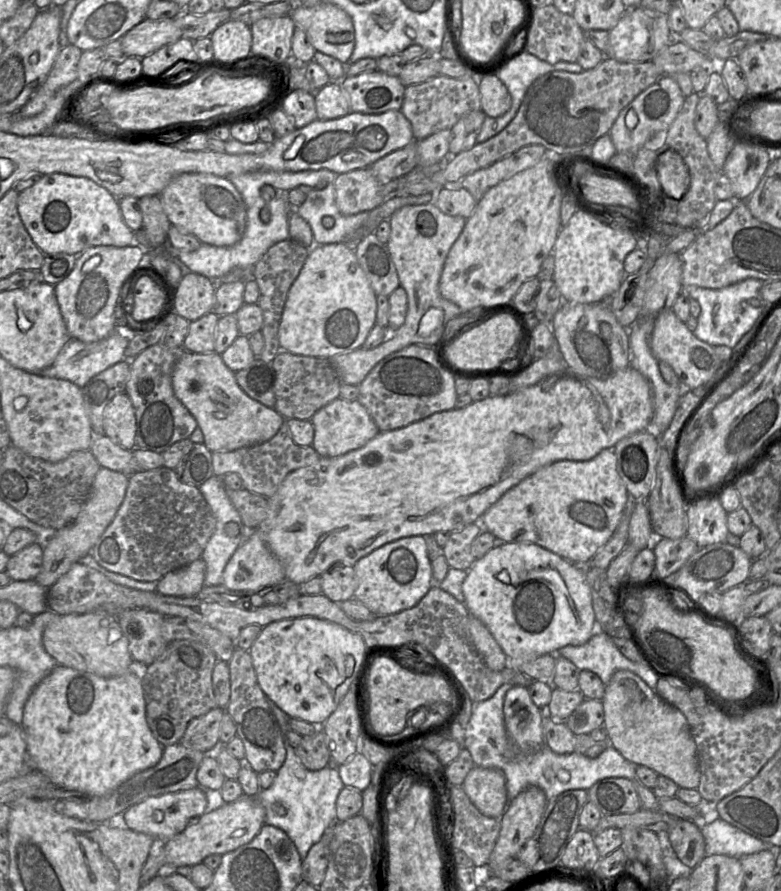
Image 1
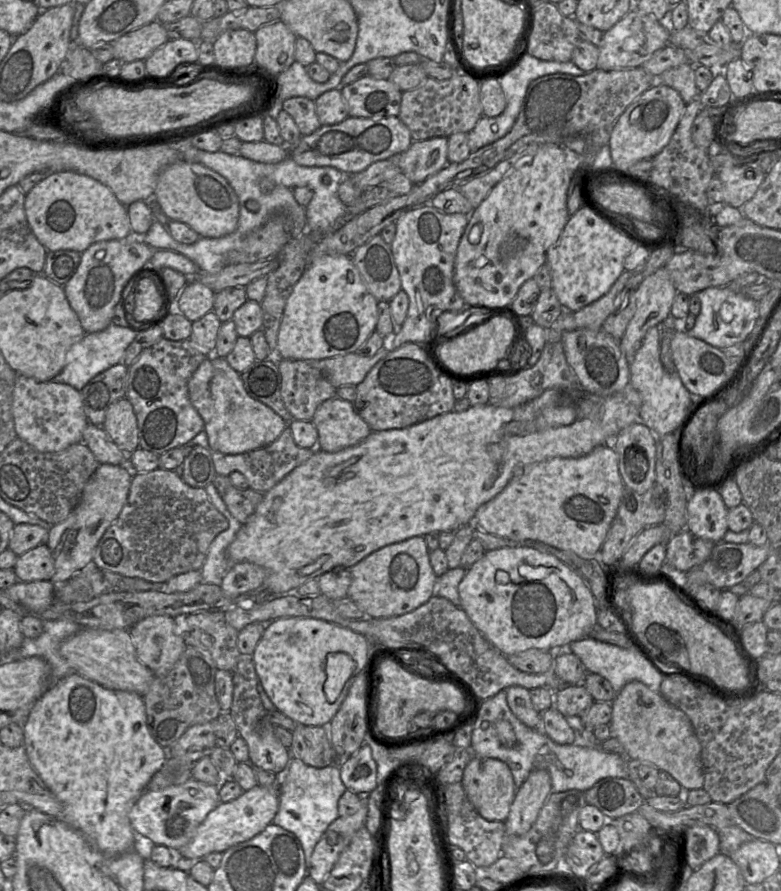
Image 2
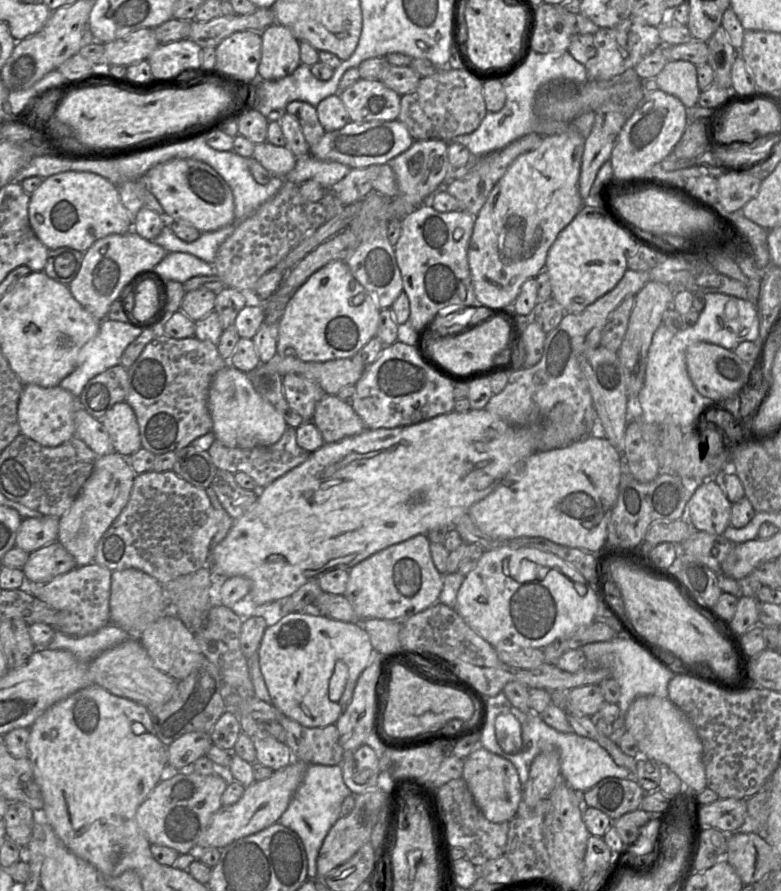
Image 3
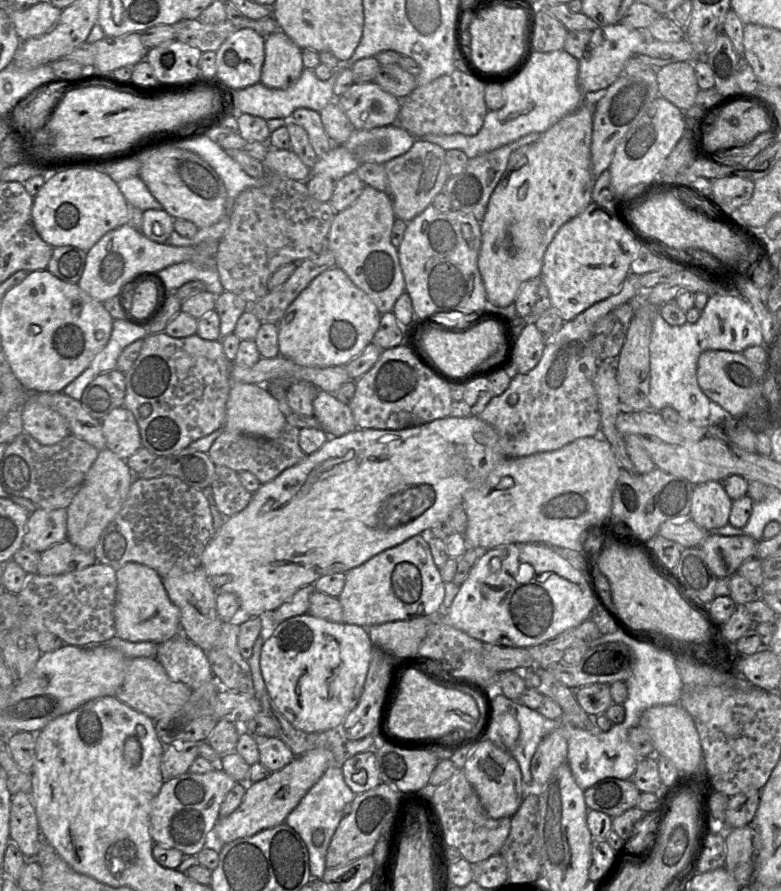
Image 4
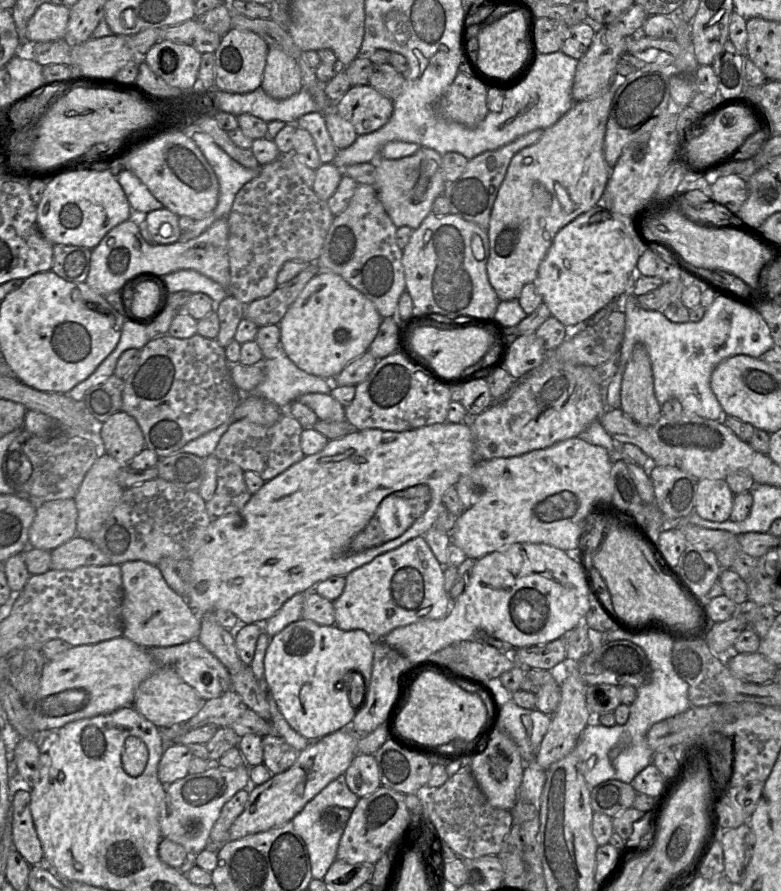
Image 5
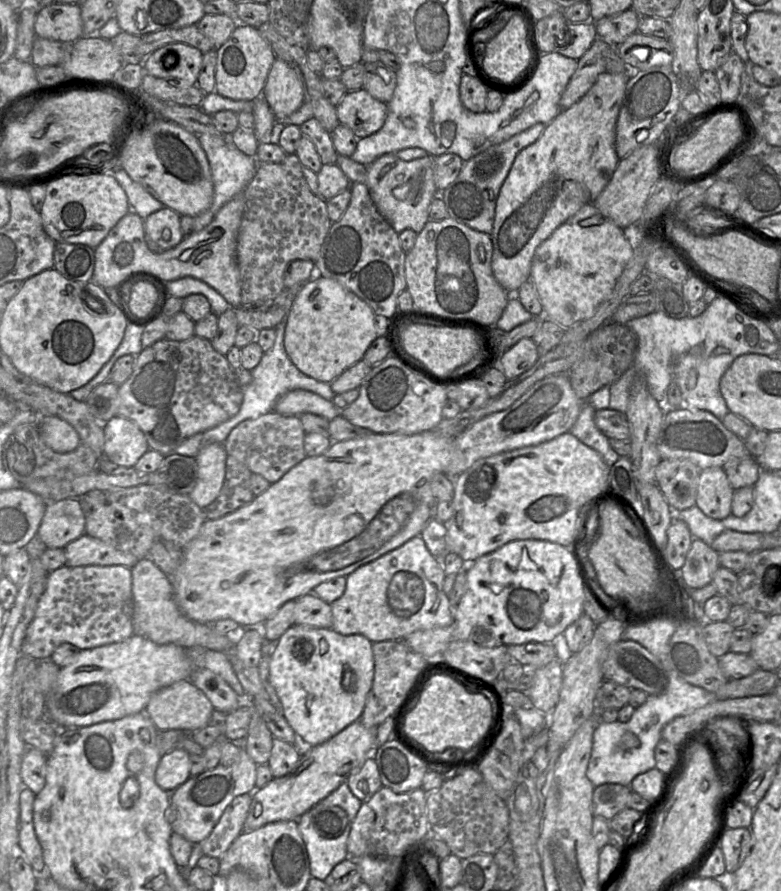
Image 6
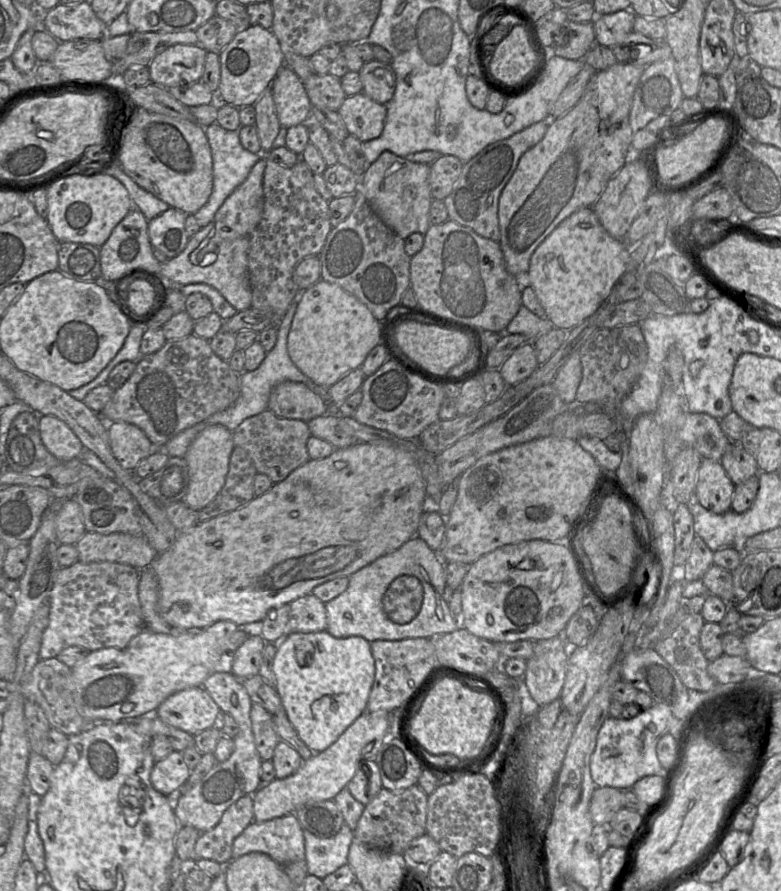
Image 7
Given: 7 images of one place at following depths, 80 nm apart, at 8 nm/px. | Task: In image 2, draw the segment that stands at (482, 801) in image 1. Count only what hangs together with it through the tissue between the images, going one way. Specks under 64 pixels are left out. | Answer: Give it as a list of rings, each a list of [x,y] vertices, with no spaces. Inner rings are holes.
[[[474,757],[466,766],[461,782],[468,800],[487,821],[505,822],[516,794],[513,775],[508,765],[498,759]]]

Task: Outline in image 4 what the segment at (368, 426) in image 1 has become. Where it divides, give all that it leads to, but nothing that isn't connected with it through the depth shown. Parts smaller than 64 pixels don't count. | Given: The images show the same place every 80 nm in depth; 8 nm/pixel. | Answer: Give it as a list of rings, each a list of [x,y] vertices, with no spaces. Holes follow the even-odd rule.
[[[319,390],[313,400],[314,416],[329,437],[339,437],[357,429],[353,413],[349,405],[339,401],[334,394]]]

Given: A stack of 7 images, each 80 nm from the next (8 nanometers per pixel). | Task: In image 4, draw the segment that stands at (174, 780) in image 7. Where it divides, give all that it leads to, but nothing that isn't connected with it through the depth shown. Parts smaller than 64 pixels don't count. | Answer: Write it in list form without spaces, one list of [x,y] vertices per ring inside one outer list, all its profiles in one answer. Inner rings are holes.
[[[176,741],[166,746],[161,760],[164,782],[189,772],[191,764],[198,757],[198,749],[202,743],[205,742]]]

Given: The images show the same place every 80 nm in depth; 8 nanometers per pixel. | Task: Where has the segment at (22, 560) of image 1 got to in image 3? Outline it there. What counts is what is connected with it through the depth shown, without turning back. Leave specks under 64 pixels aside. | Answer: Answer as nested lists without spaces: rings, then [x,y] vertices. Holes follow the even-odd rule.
[[[56,541],[31,552],[21,570],[26,582],[38,583],[48,582],[76,567],[77,563],[73,555]]]

